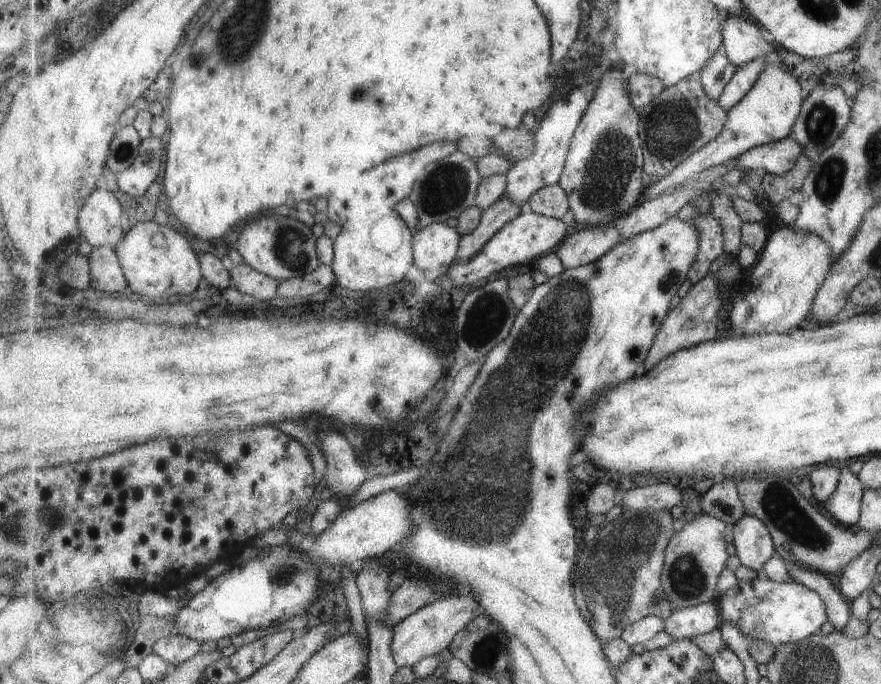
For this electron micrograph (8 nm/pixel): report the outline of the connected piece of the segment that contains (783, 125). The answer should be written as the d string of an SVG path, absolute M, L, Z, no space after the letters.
M769 63L762 70L747 96L728 110L728 119L723 132L706 147L693 153L673 172L653 183L653 186L647 190L647 198L657 198L663 193L677 189L705 170L736 159L753 147L778 141L791 135L795 121L802 111L803 103L799 80L783 64L780 63L777 66L777 64Z

